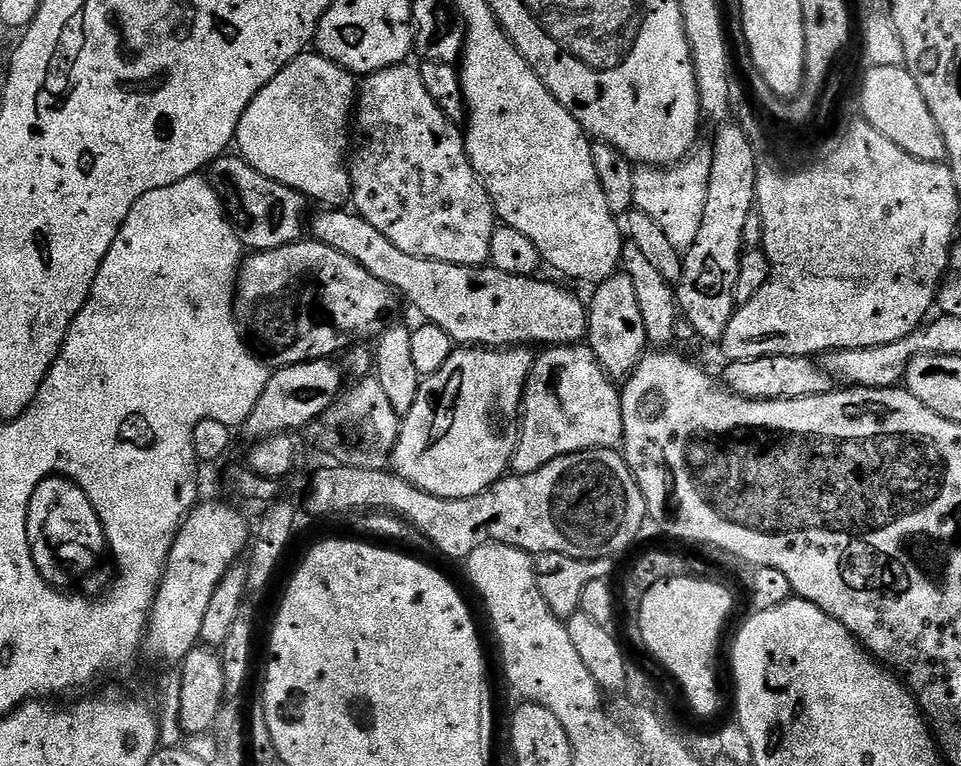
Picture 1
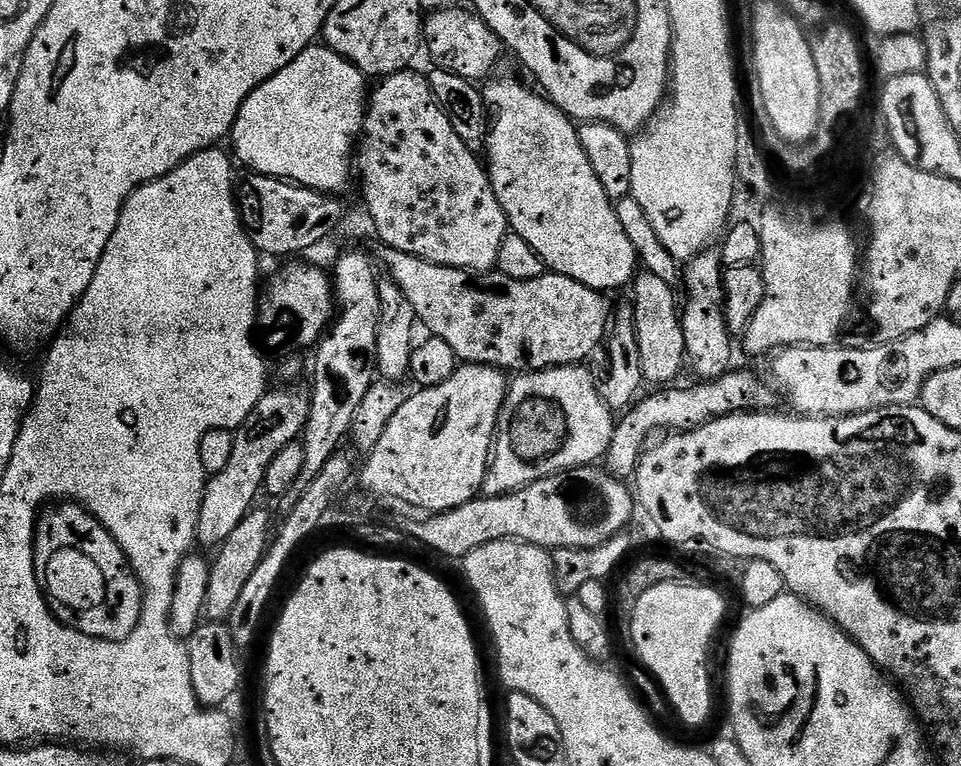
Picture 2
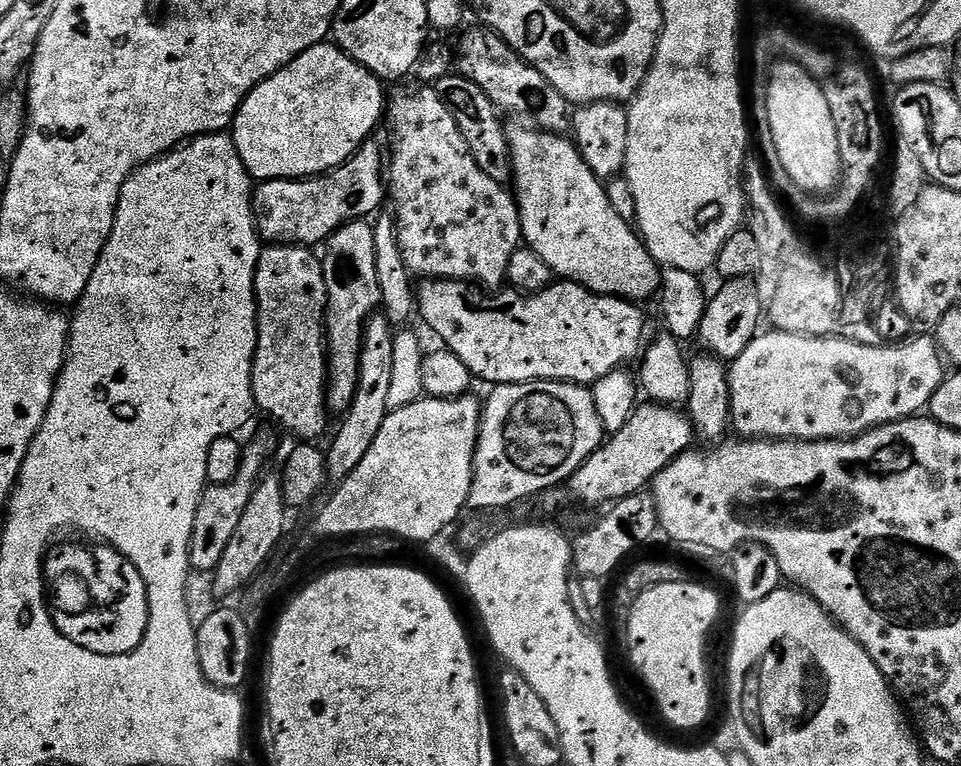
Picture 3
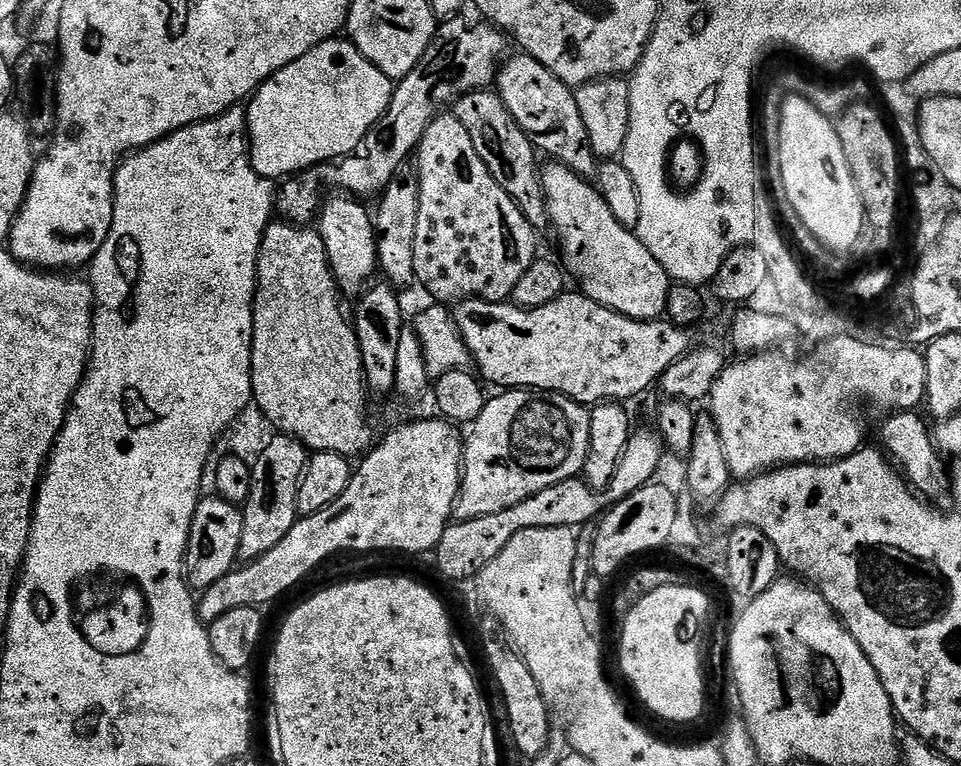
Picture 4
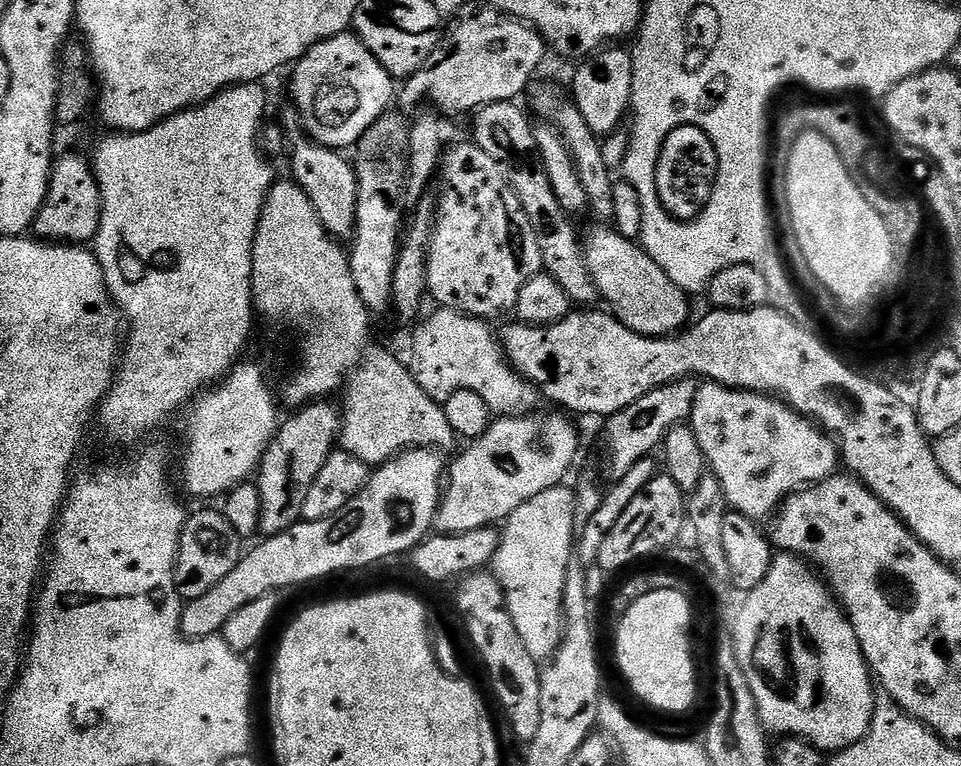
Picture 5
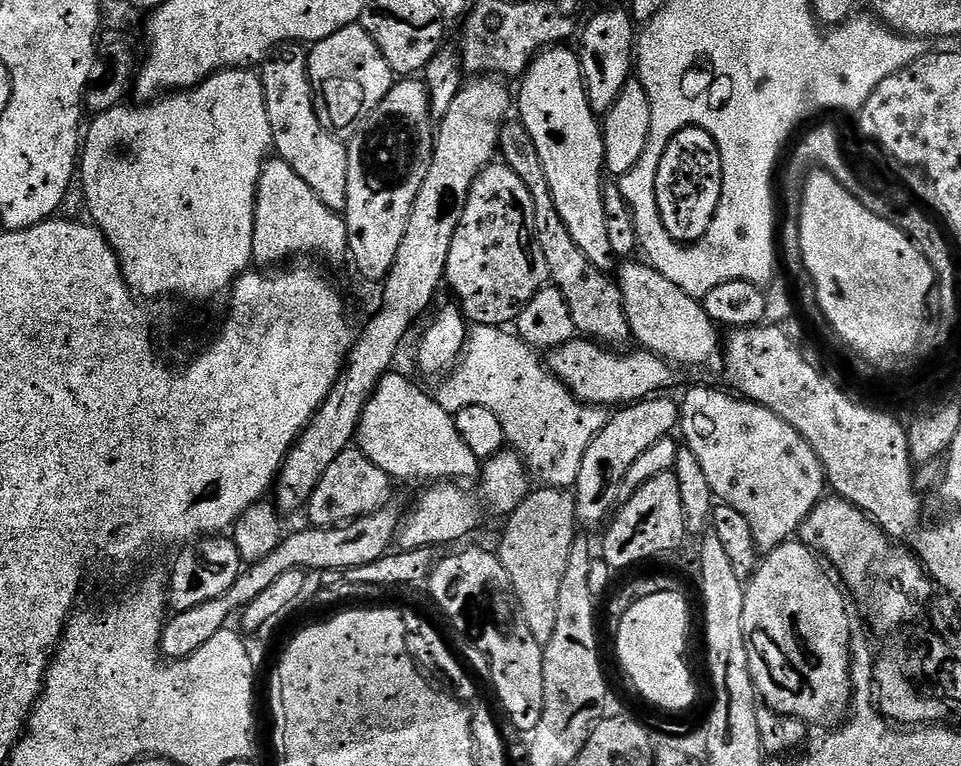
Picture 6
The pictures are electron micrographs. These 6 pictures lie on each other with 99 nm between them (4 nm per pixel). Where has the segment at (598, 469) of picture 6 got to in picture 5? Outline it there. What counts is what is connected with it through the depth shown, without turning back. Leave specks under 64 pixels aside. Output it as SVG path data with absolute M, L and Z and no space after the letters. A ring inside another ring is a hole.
M695 379L675 380L660 388L650 390L638 402L626 406L620 412L607 417L604 428L604 444L608 447L608 468L612 471L611 479L620 480L634 462L653 455L652 451L663 445L666 434L674 426L691 421L694 410L694 398L698 387Z

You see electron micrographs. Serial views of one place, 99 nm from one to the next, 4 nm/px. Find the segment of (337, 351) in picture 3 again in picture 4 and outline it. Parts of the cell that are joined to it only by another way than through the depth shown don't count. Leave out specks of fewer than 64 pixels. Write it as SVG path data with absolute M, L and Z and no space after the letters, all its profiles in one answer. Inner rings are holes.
M332 194L323 201L318 213L318 231L326 246L330 270L341 293L348 298L359 297L373 283L378 272L374 216L360 204L363 203L351 194Z

